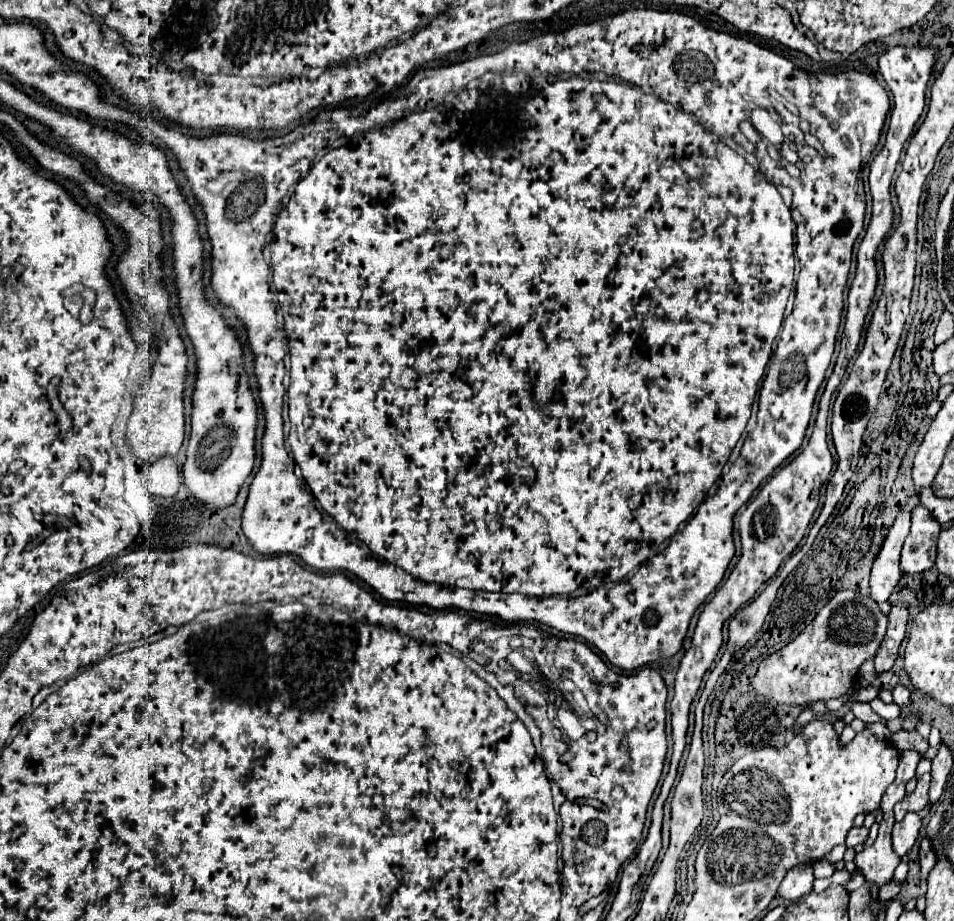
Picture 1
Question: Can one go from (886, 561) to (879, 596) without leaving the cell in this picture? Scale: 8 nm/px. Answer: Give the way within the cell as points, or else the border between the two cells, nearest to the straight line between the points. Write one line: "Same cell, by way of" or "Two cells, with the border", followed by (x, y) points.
Same cell, by way of (879, 594)

